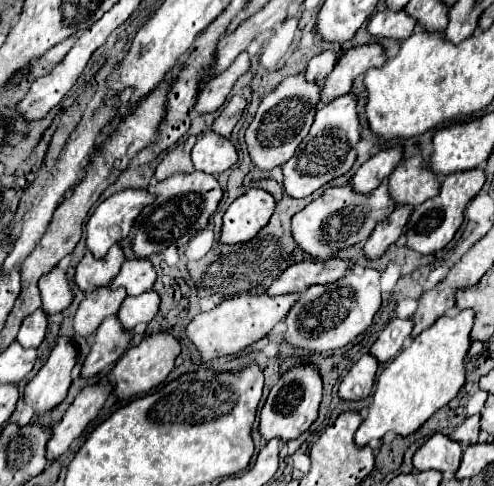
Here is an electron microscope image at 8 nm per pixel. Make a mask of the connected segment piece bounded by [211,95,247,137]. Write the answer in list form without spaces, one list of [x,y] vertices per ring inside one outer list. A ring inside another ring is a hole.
[[[233,95],[233,97],[223,105],[223,109],[221,109],[221,113],[219,113],[219,117],[215,119],[215,123],[213,123],[211,129],[213,129],[215,133],[223,135],[223,137],[229,137],[231,131],[233,131],[233,127],[235,127],[237,121],[241,119],[245,105],[247,105],[247,101],[245,101],[243,97]]]

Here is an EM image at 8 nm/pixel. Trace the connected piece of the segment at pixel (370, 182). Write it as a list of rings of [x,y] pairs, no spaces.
[[[389,147],[389,149],[379,151],[377,155],[373,155],[353,175],[353,179],[351,179],[353,191],[359,193],[359,195],[367,195],[373,189],[377,189],[379,181],[387,179],[393,173],[393,169],[401,163],[401,159],[403,157],[401,157],[399,147]]]

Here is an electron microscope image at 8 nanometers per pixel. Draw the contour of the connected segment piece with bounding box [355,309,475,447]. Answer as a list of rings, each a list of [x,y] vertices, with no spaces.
[[[463,309],[455,317],[443,315],[429,329],[419,333],[413,343],[393,359],[377,379],[375,395],[365,421],[355,433],[359,447],[371,439],[383,439],[385,433],[411,435],[417,431],[433,413],[445,407],[457,397],[465,385],[465,357],[471,347],[471,327],[475,323],[475,311]]]

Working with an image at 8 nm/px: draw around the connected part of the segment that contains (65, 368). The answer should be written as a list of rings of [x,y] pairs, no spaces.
[[[61,337],[53,347],[47,363],[25,387],[25,403],[35,409],[35,415],[45,415],[55,409],[67,395],[71,371],[77,363],[77,347],[71,339]]]

